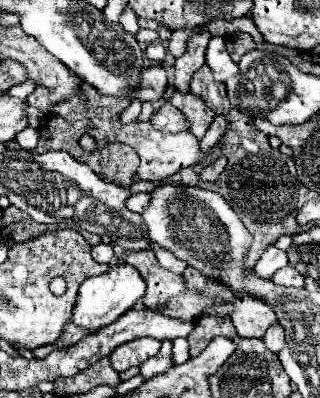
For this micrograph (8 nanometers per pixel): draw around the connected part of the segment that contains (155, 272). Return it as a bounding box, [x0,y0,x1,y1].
[118,250,184,308]

